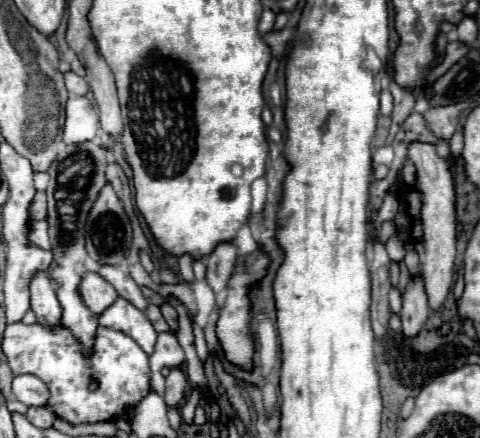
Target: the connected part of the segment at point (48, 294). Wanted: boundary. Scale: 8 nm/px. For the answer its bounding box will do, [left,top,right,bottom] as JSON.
[29,272,61,326]

